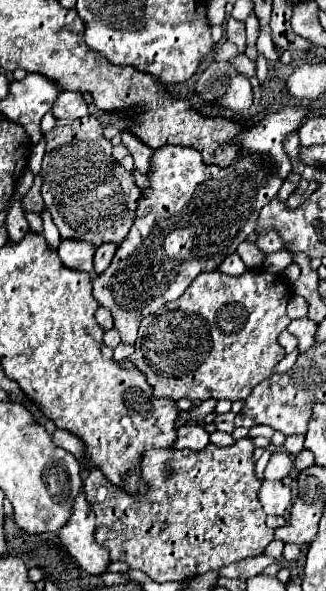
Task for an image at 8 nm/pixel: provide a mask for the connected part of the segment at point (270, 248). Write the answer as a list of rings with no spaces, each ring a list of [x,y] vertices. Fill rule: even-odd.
[[[270,230],[270,234],[260,234],[256,244],[266,254],[272,254],[272,252],[282,250],[282,238],[278,238],[278,234],[274,234],[274,230]]]

